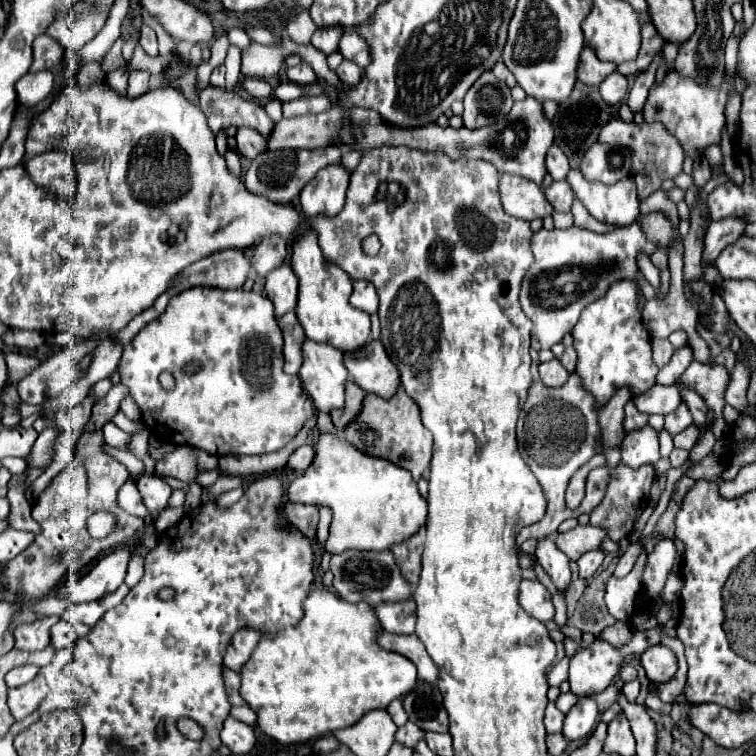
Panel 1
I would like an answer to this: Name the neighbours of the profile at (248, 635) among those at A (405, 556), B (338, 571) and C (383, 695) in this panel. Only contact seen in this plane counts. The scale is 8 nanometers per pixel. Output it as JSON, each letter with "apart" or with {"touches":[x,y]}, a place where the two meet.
{"A":"apart","B":"apart","C":{"touches":[250,654]}}

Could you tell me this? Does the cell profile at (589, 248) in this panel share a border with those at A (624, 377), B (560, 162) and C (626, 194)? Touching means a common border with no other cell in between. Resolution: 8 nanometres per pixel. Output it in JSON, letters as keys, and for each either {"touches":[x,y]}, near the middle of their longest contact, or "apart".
{"A":{"touches":[601,297]},"B":"apart","C":{"touches":[625,226]}}

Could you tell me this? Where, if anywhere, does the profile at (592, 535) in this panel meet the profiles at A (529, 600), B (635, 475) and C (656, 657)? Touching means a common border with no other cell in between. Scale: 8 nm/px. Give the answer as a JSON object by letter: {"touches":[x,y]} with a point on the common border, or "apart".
{"A":"apart","B":{"touches":[601,527]},"C":"apart"}

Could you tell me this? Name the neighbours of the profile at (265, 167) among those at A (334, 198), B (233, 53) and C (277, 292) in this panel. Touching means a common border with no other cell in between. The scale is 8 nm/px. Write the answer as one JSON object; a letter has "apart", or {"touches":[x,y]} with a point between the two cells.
{"A":{"touches":[314,176]},"B":"apart","C":"apart"}

